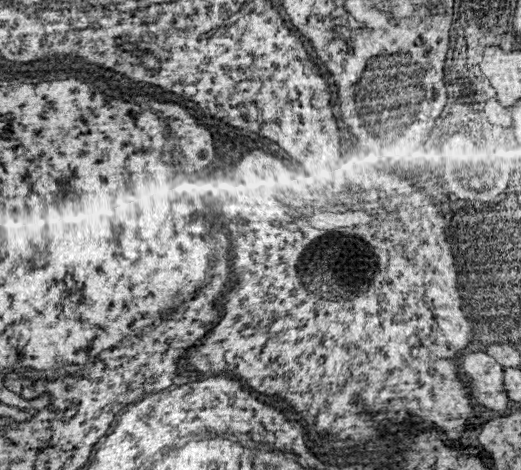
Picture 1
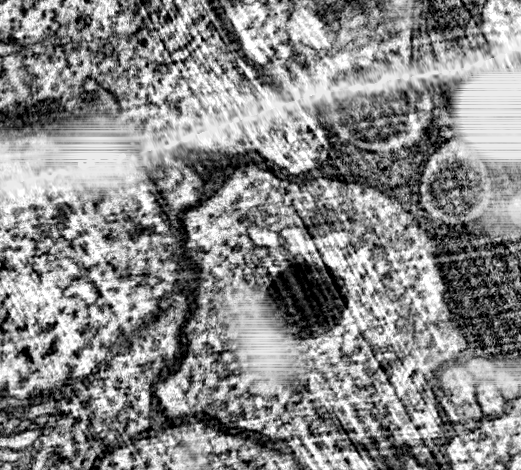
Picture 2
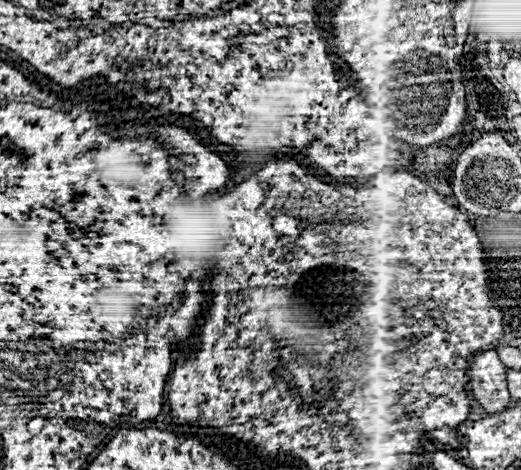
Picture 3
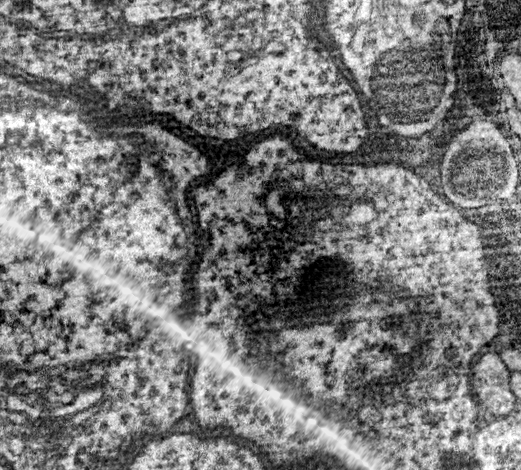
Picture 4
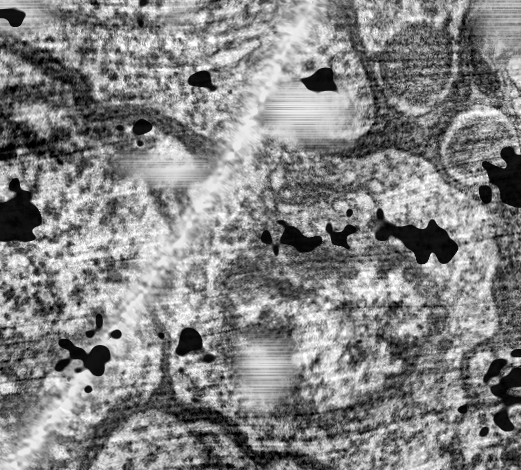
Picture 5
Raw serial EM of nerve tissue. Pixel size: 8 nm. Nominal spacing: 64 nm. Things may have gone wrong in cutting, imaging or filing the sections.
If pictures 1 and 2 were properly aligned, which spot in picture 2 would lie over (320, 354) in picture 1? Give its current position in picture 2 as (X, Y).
(296, 384)

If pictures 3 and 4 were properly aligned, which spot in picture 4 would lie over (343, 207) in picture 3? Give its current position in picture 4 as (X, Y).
(332, 187)

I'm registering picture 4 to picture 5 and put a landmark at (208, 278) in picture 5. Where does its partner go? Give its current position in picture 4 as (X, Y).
(220, 295)

